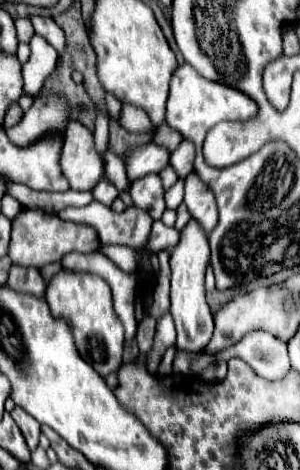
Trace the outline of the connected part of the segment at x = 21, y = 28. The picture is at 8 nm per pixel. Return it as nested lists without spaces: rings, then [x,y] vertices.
[[[16,19],[16,33],[18,33],[18,41],[24,41],[24,43],[28,43],[30,39],[32,39],[32,35],[34,35],[34,27],[32,27],[32,23],[30,23],[30,19]]]

